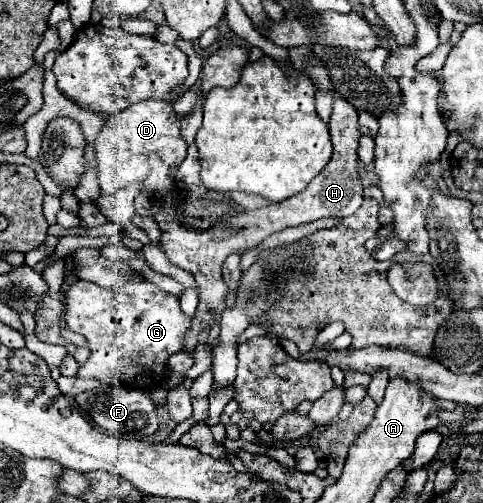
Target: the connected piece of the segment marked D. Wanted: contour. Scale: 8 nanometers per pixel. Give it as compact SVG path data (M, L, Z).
M146 100L132 104L100 130L96 138L98 152L98 182L102 196L114 194L130 182L142 182L148 194L156 194L162 186L172 186L174 180L168 176L172 164L180 164L186 158L188 144L180 136L180 124L172 104Z

